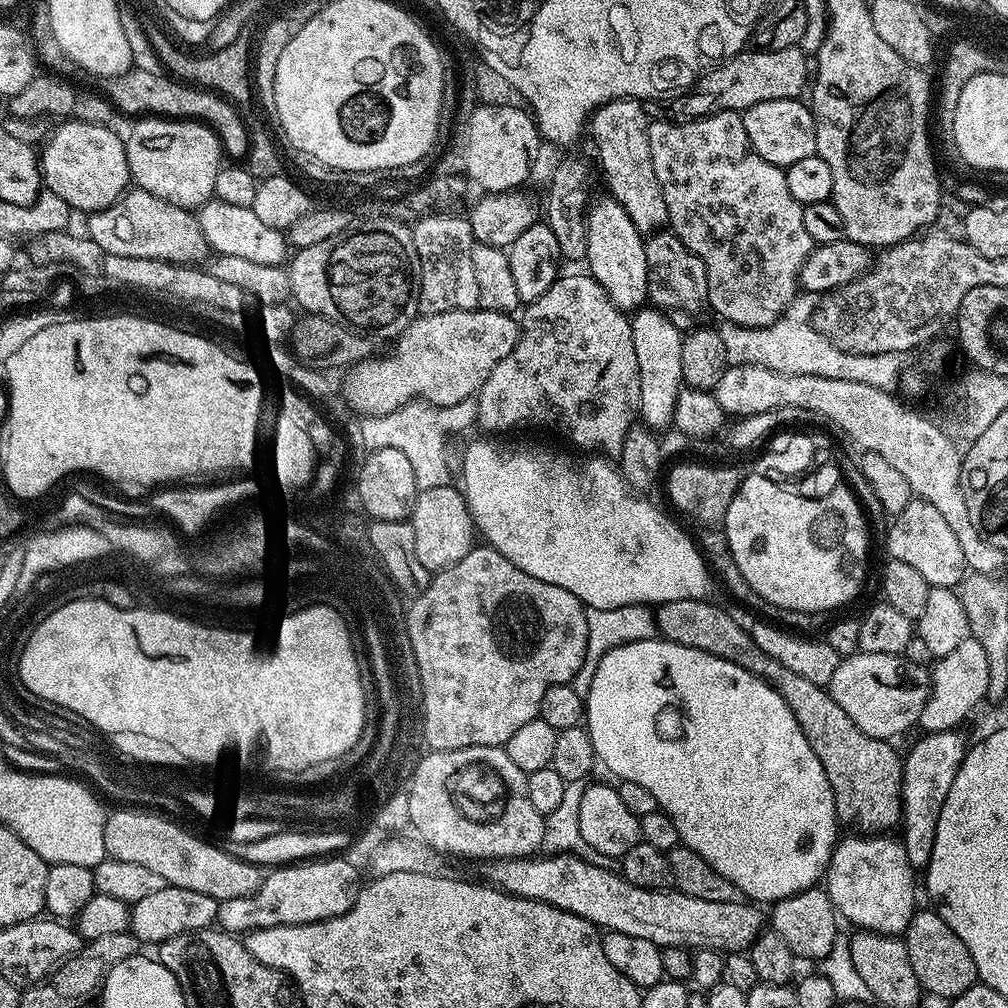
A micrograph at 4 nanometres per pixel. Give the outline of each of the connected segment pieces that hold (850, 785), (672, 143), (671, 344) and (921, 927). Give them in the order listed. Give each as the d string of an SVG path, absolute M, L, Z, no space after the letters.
M708 598L675 600L659 605L654 612L659 635L682 646L726 658L742 666L742 670L750 670L750 674L762 678L774 690L778 690L786 706L790 706L794 718L798 718L798 726L802 726L806 742L810 742L814 754L822 762L822 770L826 770L836 803L837 821L841 825L857 824L860 827L857 829L864 834L882 834L892 830L892 827L895 829L900 823L904 769L901 753L896 753L889 741L860 732L846 710L842 710L842 706L838 706L838 702L834 702L834 698L821 685L798 678L794 670L786 670L782 662L774 662L774 658L763 652L758 642L754 642L754 638L750 638L750 634L738 626L731 611L728 613L710 601Z
M716 112L712 116L689 118L683 122L673 122L671 119L653 119L649 126L650 157L653 158L654 172L662 188L668 211L667 227L675 232L676 237L706 265L708 275L708 302L713 313L721 316L721 321L736 324L740 328L771 328L792 307L792 301L798 295L800 288L800 271L808 256L812 253L813 243L806 226L802 222L804 205L800 204L790 194L790 186L786 186L786 171L777 164L766 162L762 154L752 149L750 138L746 138L744 117L739 112Z
M654 306L637 309L630 320L631 338L638 359L639 370L639 417L652 430L672 424L677 396L684 386L682 381L683 331L674 326L664 312Z
M939 911L913 912L908 931L903 933L902 939L910 954L910 966L914 966L914 974L925 993L955 998L977 983L974 958L970 950L966 950L966 942L962 942L962 938L958 938L958 934L950 930L948 923L940 917Z

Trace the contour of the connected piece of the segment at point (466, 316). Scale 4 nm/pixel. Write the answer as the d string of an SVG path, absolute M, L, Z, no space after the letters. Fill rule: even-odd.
M482 307L472 309L452 309L444 313L418 315L404 332L395 337L396 349L392 356L377 355L357 363L348 373L347 403L357 413L365 417L385 416L398 410L404 404L411 404L417 398L423 398L430 404L450 406L463 400L471 400L480 391L480 387L490 378L494 366L514 350L520 338L521 325L515 315L506 312L490 312Z

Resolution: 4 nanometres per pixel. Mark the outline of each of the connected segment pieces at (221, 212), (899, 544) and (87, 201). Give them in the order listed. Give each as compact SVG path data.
M213 198L200 205L198 219L202 234L213 253L234 254L237 258L246 258L250 262L262 262L262 266L283 265L289 259L287 235L279 228L265 226L252 208L230 206L230 202Z
M915 497L907 504L906 509L893 517L891 523L886 542L889 552L887 555L891 559L909 563L922 574L929 587L953 589L965 579L968 567L962 546L934 506L920 497Z
M75 118L57 124L60 125L49 131L38 152L43 187L58 194L58 198L77 213L91 214L109 208L130 188L128 159L121 133L119 136L111 132L112 128L107 123Z

